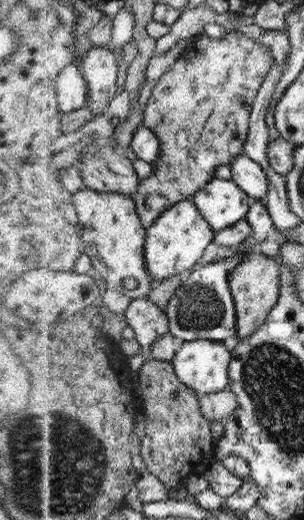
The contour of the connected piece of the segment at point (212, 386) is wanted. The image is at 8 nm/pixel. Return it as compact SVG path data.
M186 341L173 362L179 378L201 395L232 386L233 352L223 341Z

